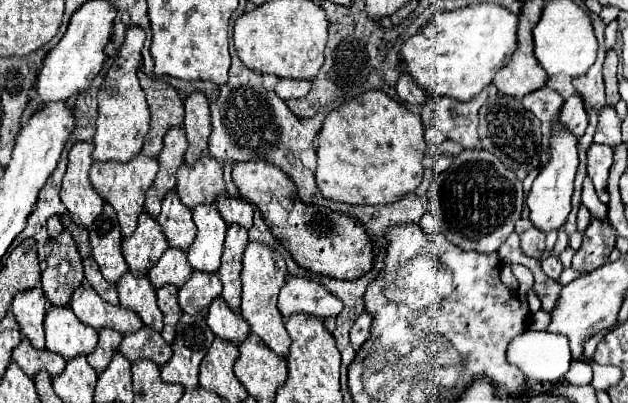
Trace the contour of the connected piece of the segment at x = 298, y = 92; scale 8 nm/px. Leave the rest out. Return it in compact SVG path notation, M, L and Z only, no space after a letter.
M281 78L277 82L277 88L275 88L275 94L283 100L289 100L289 98L303 98L307 96L311 88L311 82L309 80L285 80Z

